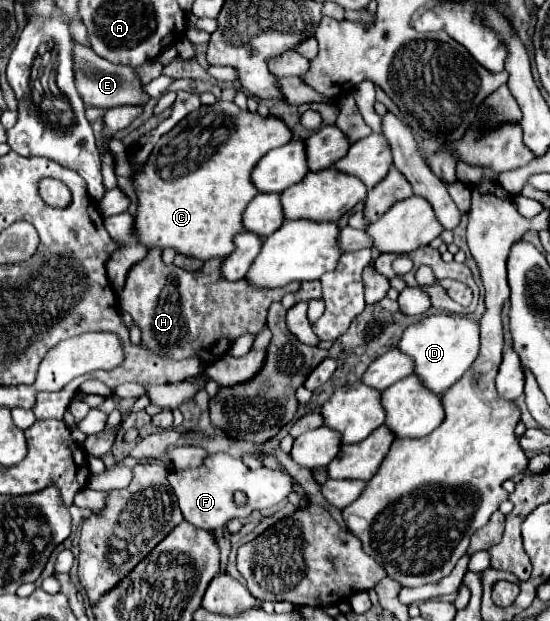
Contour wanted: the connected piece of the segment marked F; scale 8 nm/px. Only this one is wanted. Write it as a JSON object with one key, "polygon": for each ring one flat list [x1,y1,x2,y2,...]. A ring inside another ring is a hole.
{"polygon":[[224,452,208,454,202,466,186,468,186,470,170,470,168,482,178,498,184,520,208,532,214,532,226,526,232,518,248,518,254,510,272,508,274,504,282,502,292,492,292,480,288,474,282,474,278,470,268,470,268,468,250,470,242,460],[236,490,242,490,248,494,246,508,238,508,232,502,232,494]]}

